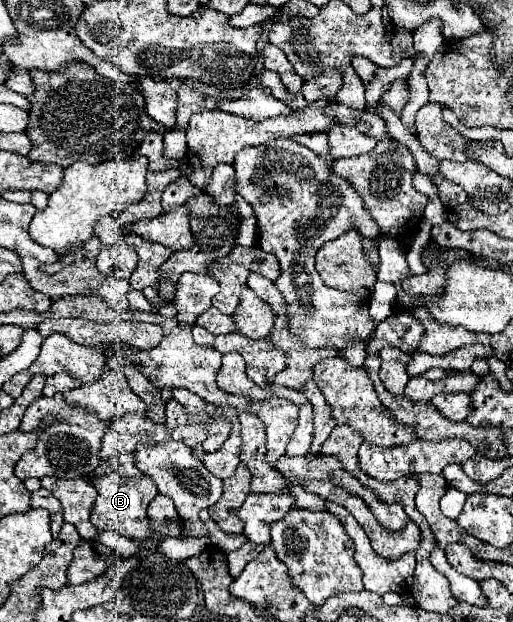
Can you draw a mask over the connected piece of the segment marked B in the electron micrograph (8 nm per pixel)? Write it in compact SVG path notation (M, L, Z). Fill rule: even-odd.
M109 473L109 475L103 475L101 479L95 477L91 483L99 491L93 513L91 513L91 521L95 527L99 527L101 531L117 531L117 533L121 533L129 539L135 539L135 541L149 541L151 539L153 529L149 527L147 505L159 493L153 479L143 475L139 481L135 481L135 479L121 479L117 473Z

